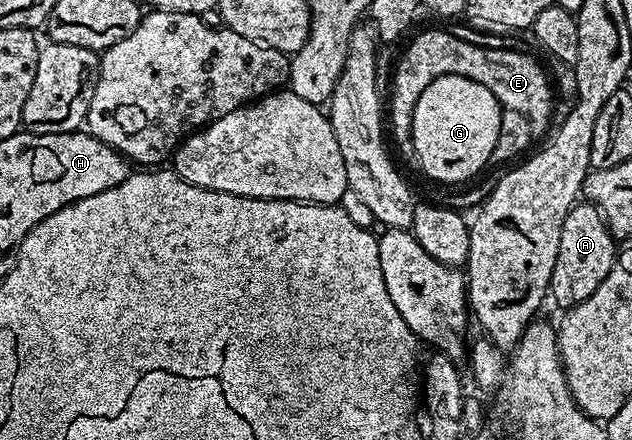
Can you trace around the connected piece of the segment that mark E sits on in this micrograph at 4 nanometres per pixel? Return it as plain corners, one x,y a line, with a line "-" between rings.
450,29
423,30
407,46
407,51
399,58
390,79
389,130
395,133
395,142
407,162
414,163
415,137
411,135
413,128
413,112
417,108
417,100
421,100
421,92
433,84
441,76
465,76
481,88
489,88
503,110
521,112
525,120
529,120
532,135
546,135
551,126
551,82
539,62
531,54
509,52
508,50
490,50
478,44
469,44
451,34

